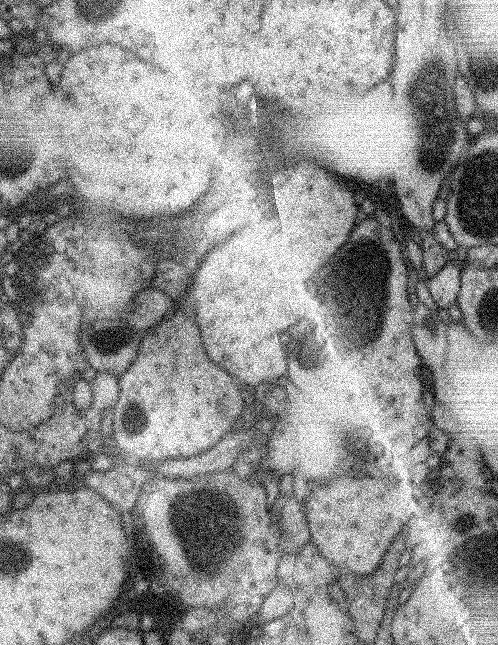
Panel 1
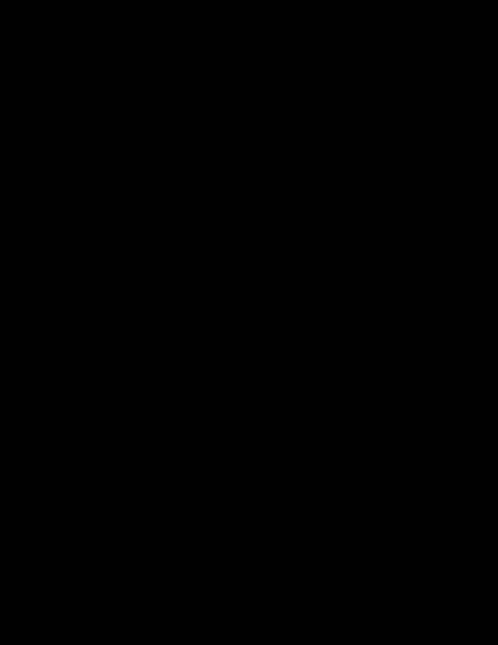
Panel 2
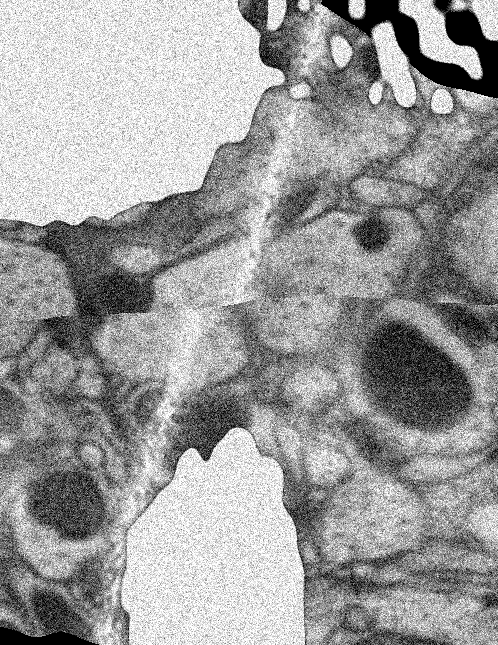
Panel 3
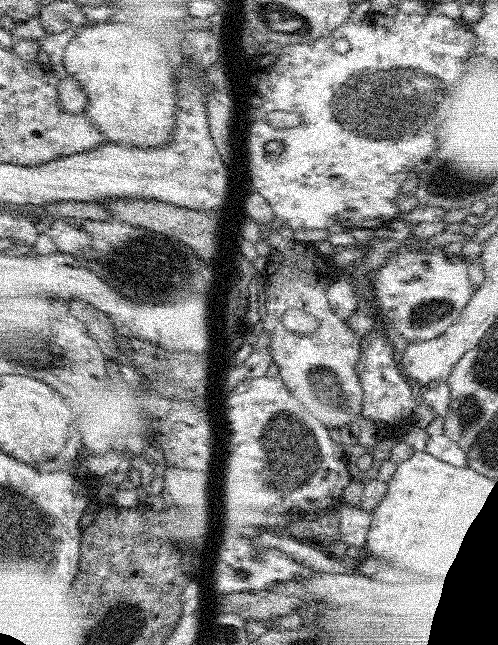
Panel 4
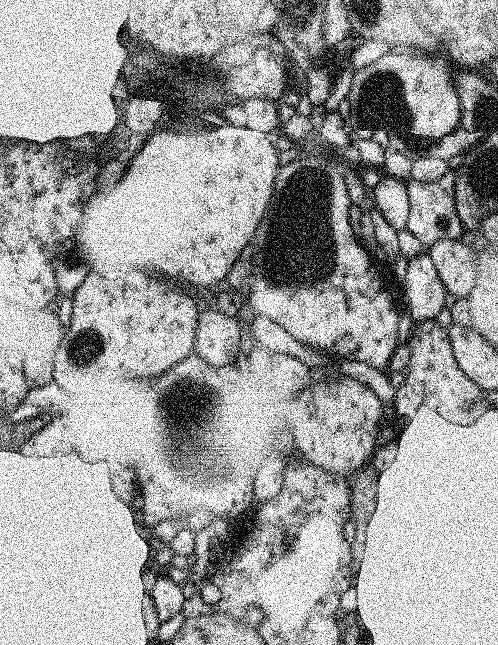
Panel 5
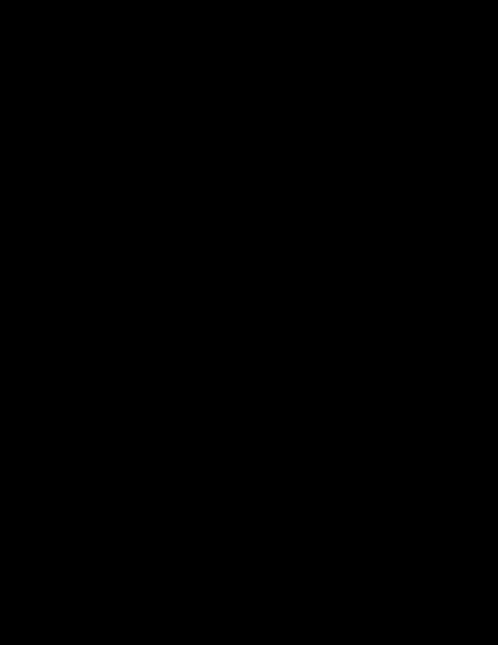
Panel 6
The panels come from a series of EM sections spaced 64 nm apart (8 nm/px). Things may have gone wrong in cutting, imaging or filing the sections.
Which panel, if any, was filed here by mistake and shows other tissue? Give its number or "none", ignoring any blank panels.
4

